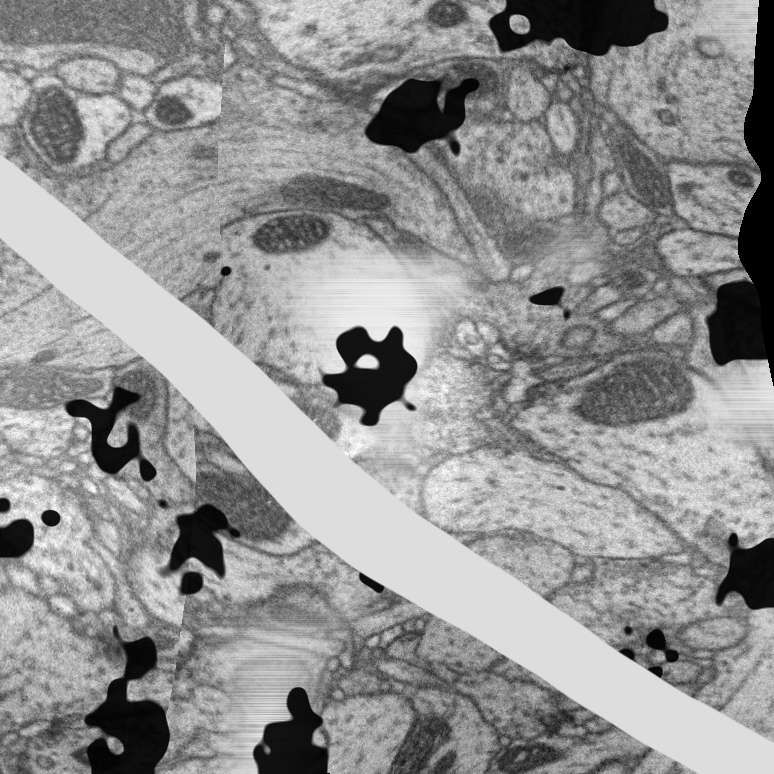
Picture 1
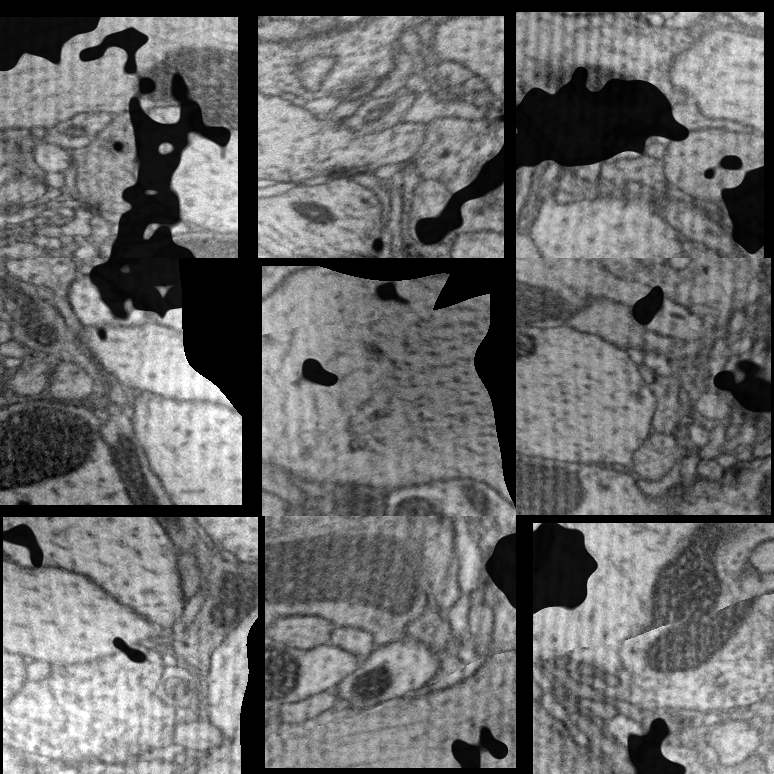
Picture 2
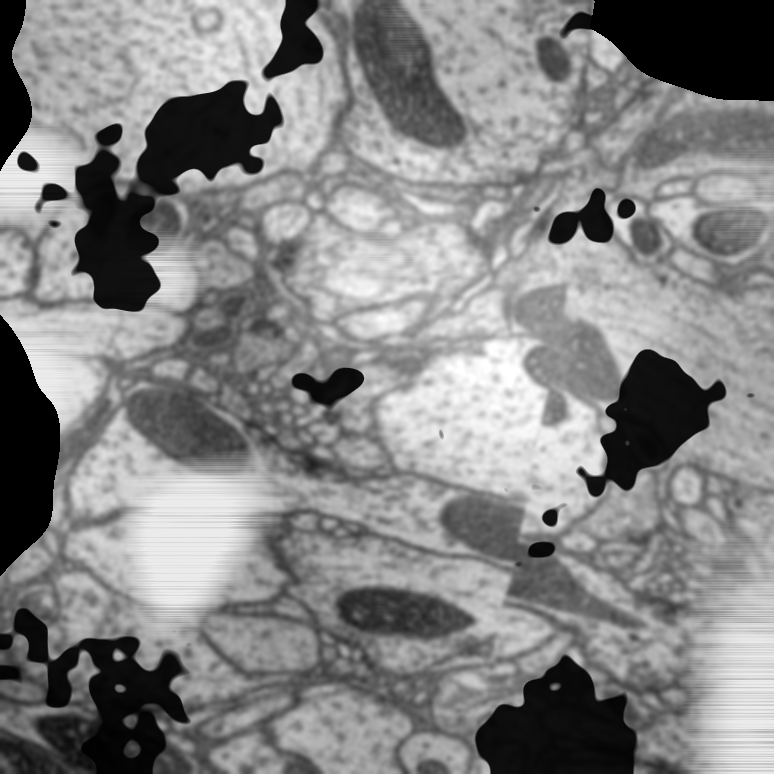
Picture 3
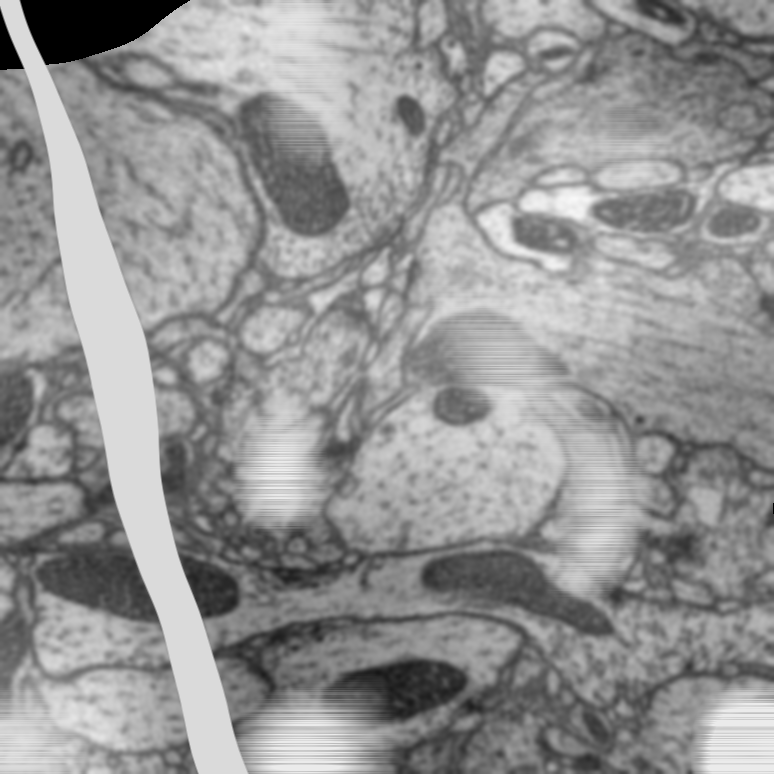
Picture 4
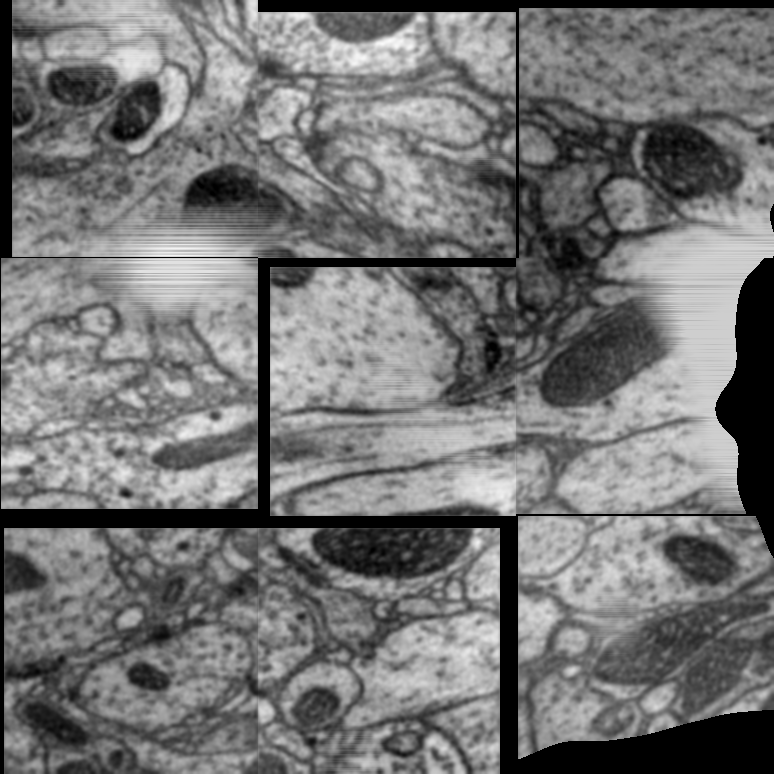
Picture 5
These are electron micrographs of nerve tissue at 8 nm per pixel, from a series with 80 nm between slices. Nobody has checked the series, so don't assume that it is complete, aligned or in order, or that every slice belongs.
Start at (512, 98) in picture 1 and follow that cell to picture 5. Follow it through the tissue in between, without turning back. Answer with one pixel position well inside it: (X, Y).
(446, 119)

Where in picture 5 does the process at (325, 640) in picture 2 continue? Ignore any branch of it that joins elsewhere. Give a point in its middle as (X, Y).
(85, 42)

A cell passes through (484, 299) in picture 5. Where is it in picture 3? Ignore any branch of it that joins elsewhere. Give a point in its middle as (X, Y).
(377, 323)

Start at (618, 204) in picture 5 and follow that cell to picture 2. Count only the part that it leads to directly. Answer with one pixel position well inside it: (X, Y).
(95, 301)

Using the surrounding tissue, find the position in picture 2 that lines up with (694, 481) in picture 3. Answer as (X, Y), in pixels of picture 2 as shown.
(36, 145)

